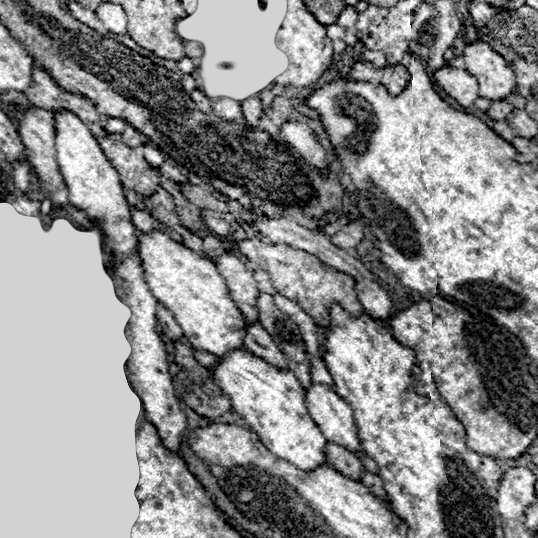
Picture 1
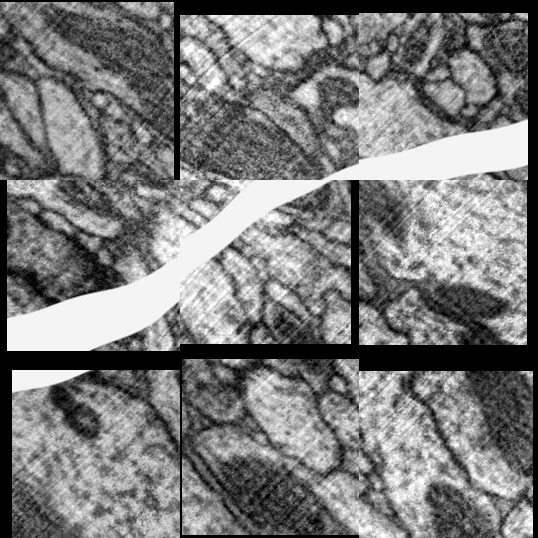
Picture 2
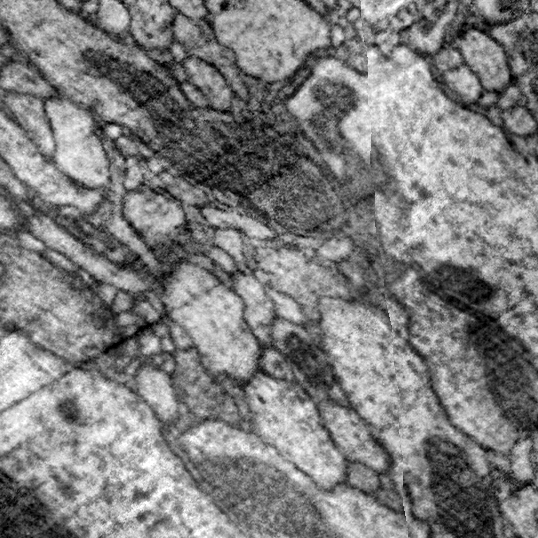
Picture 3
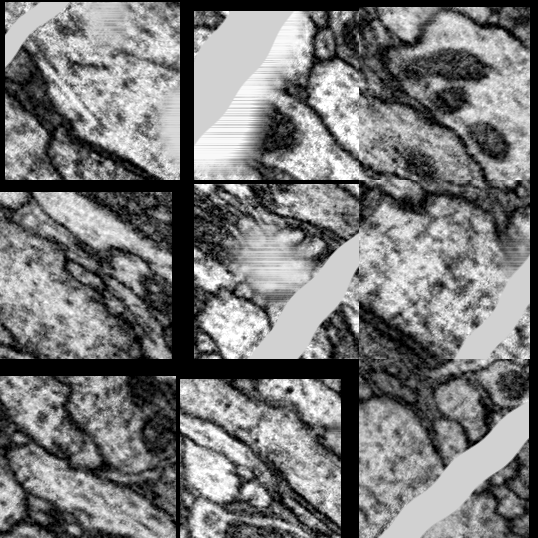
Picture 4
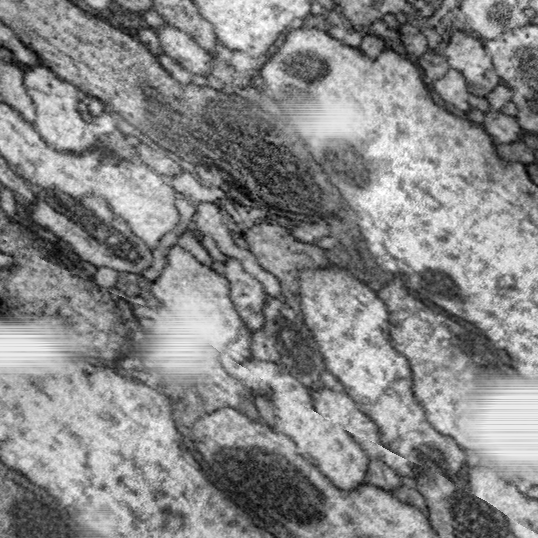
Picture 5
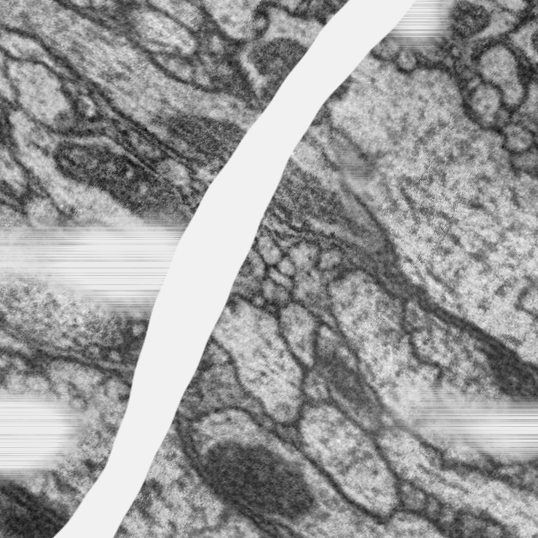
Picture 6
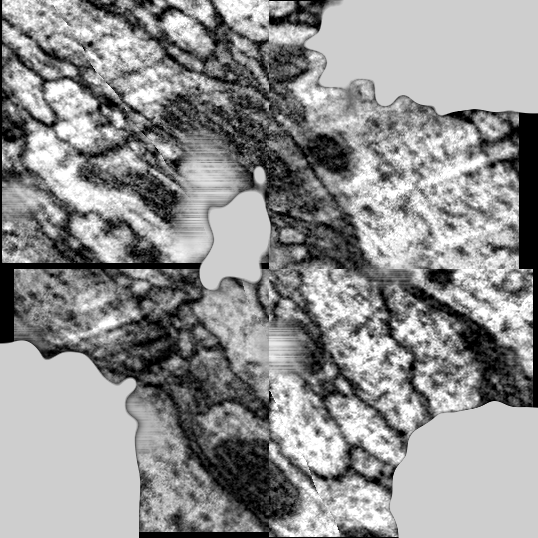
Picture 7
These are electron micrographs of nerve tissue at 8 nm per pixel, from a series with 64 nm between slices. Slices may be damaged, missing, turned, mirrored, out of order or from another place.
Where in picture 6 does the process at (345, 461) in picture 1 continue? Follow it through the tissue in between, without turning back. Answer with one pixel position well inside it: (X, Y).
(415, 500)

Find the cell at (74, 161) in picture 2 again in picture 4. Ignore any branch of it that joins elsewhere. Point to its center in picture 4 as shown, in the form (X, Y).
(215, 477)

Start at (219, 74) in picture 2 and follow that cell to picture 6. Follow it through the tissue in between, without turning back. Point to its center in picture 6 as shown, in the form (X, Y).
(159, 33)

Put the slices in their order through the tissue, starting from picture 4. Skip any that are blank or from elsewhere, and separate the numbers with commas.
4, 6, 7, 5, 3, 2, 1

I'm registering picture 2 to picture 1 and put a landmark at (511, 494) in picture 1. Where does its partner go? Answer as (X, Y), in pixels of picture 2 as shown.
(514, 537)

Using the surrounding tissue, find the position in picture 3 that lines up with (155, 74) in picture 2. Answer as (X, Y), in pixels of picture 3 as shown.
(171, 111)

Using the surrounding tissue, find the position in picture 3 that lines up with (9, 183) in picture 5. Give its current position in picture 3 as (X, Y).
(27, 207)

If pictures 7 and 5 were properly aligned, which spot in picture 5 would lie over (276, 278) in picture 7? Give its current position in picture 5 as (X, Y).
(272, 281)

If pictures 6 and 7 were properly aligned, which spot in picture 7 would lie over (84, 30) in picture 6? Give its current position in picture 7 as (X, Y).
(106, 28)

